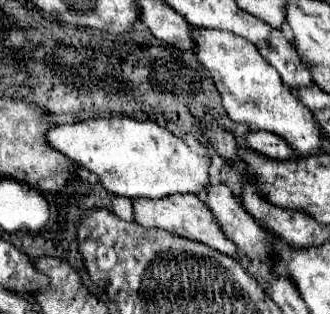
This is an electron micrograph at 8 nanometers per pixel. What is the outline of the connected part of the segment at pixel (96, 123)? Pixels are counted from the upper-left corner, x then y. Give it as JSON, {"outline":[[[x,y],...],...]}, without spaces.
{"outline":[[[103,116],[103,118],[91,118],[77,124],[65,124],[65,126],[53,126],[47,132],[49,144],[75,160],[79,166],[95,172],[101,180],[101,184],[119,196],[127,198],[163,198],[171,194],[201,194],[207,190],[209,184],[209,166],[211,158],[209,154],[197,154],[193,152],[181,136],[175,136],[165,126],[159,126],[157,122],[149,118],[129,118],[129,116]]]}

